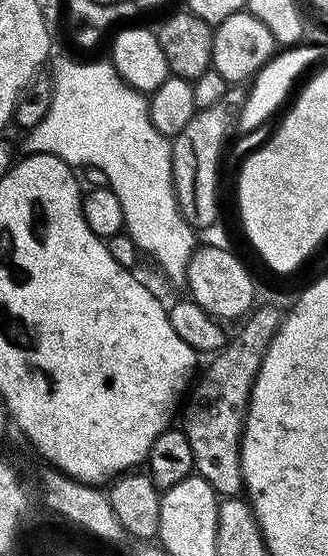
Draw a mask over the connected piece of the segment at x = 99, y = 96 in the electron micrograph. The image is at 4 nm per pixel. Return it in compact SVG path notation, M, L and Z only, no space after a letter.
M111 61L60 62L52 75L52 99L50 112L46 112L42 124L27 131L25 151L33 154L53 154L73 168L93 166L104 173L103 181L122 203L124 230L145 255L160 265L160 270L178 284L184 282L184 273L193 250L198 245L197 231L188 223L176 199L172 183L172 144L150 120L148 98L124 82Z

